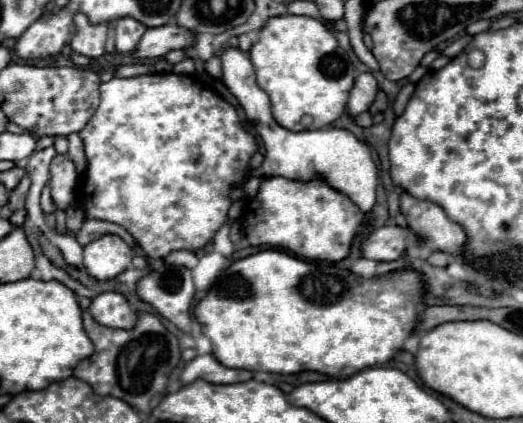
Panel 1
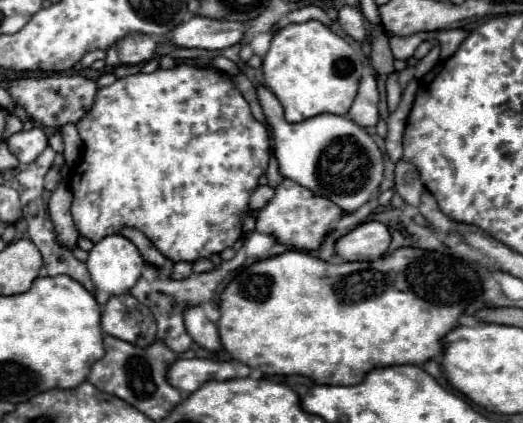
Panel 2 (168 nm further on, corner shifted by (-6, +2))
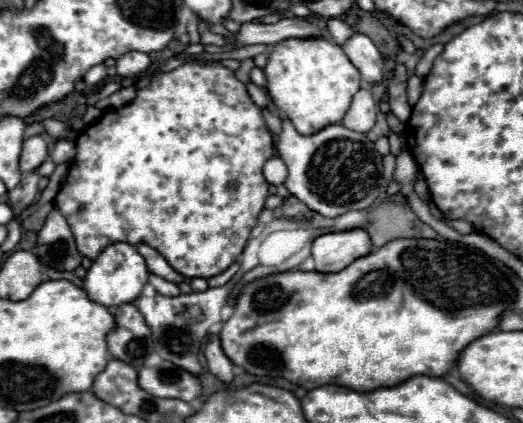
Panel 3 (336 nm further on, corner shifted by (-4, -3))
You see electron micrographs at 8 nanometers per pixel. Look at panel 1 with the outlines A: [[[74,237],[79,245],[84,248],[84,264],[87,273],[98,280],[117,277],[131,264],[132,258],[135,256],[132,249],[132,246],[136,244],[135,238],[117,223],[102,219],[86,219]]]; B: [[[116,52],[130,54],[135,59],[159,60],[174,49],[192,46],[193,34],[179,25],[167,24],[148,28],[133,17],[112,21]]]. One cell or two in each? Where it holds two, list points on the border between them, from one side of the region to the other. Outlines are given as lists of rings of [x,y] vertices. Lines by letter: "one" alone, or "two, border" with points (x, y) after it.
A: two, border (131, 246), (117, 234), (105, 233), (91, 240), (83, 247)
B: two, border (147, 27), (139, 40), (130, 53)

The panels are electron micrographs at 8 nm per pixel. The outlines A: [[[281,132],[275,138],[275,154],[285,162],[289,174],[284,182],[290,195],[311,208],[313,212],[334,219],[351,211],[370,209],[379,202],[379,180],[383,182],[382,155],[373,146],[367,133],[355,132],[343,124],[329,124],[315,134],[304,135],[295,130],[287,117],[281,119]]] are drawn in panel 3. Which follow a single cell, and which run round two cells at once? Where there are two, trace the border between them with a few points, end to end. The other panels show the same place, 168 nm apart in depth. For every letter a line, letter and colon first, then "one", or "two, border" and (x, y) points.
A: one

